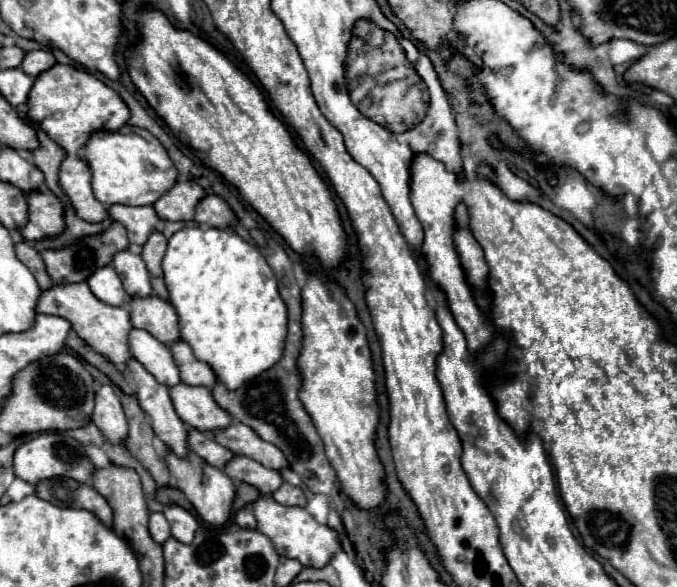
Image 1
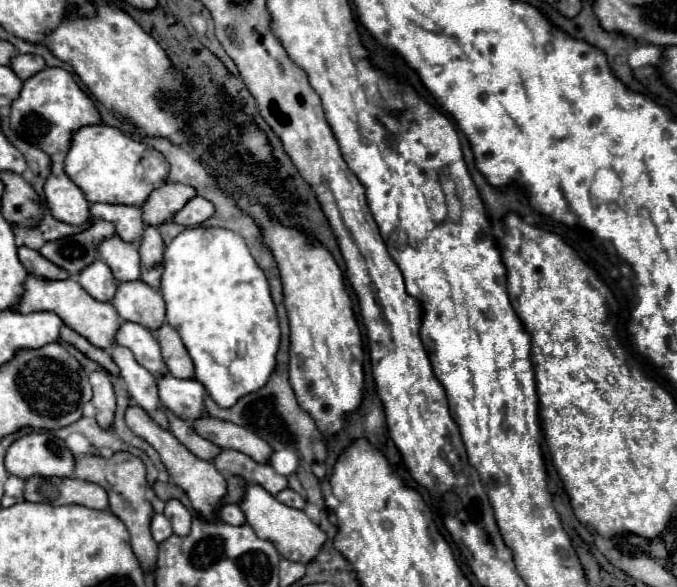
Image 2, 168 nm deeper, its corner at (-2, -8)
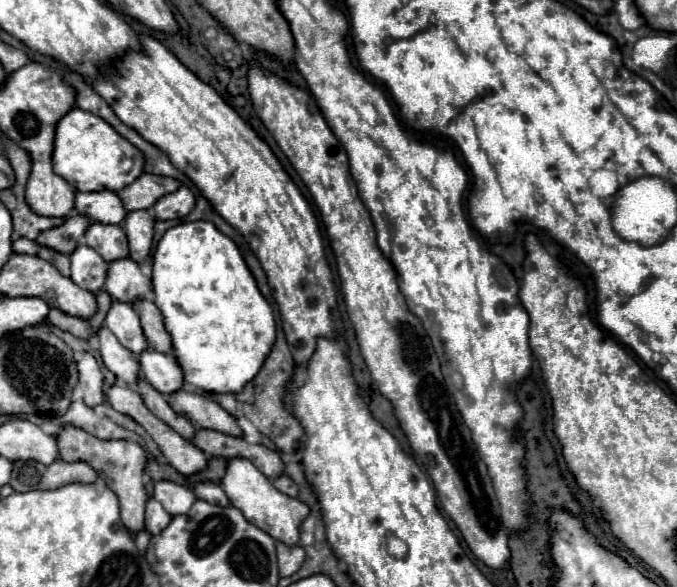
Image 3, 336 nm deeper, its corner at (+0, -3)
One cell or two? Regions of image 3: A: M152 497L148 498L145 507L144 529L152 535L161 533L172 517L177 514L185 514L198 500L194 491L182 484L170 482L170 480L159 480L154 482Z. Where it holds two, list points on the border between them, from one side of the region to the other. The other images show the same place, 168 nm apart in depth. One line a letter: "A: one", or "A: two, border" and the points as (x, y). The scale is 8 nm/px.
A: two, border (152, 497), (162, 506), (172, 516)

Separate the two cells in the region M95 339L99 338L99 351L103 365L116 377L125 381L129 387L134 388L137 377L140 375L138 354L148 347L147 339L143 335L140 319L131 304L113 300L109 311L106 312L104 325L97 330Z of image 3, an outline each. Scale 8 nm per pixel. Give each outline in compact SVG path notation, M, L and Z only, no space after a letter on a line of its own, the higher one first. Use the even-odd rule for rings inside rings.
M113 300L106 312L104 326L107 326L119 343L138 355L148 347L143 335L140 319L131 304Z
M101 325L94 338L99 338L99 351L96 352L100 355L103 365L116 377L125 381L129 387L134 388L140 375L138 355L120 344L107 326Z

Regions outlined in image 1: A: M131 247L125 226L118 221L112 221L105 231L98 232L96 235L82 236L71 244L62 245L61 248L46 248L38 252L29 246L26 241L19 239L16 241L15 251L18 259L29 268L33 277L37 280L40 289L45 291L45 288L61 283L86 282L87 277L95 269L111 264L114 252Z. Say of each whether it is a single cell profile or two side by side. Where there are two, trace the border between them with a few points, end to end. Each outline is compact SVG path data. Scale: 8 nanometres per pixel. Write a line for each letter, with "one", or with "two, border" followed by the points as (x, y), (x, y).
A: two, border (40, 252), (46, 268), (52, 284)

